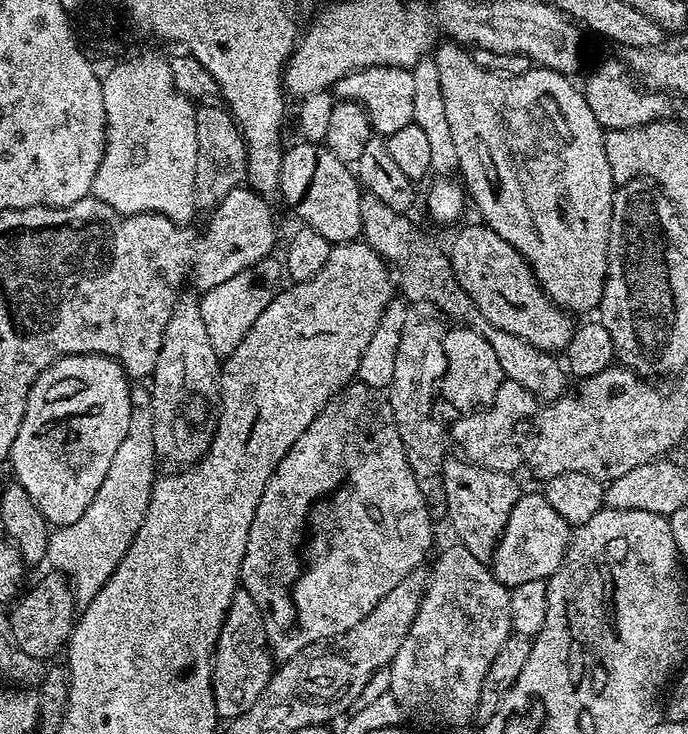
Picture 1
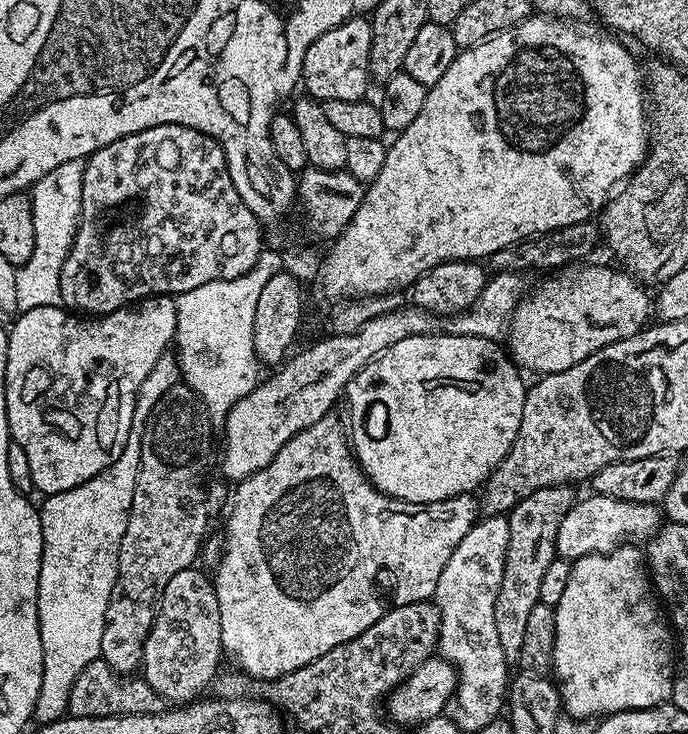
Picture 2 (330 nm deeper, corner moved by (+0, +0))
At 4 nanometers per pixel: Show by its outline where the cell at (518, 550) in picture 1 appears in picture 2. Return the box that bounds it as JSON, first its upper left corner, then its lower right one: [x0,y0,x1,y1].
[556,494,662,562]

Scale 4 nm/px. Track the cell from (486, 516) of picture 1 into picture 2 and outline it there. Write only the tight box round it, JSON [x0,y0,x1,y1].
[494,484,574,662]

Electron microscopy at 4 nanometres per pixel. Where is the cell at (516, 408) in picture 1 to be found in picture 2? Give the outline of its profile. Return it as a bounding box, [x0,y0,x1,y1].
[342,336,526,504]

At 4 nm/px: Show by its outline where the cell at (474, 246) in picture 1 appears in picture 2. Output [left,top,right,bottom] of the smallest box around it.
[506,262,654,374]

